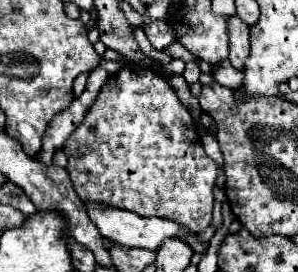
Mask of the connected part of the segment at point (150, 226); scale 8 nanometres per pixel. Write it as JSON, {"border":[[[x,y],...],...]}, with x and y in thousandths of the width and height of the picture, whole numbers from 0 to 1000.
{"border":[[[285,750],[305,816],[332,838],[339,868],[386,882],[413,904],[453,904],[487,919],[527,919],[547,875],[587,875],[601,853],[628,853],[628,838],[547,809],[547,801],[480,801],[433,772],[366,765],[352,750]]]}

